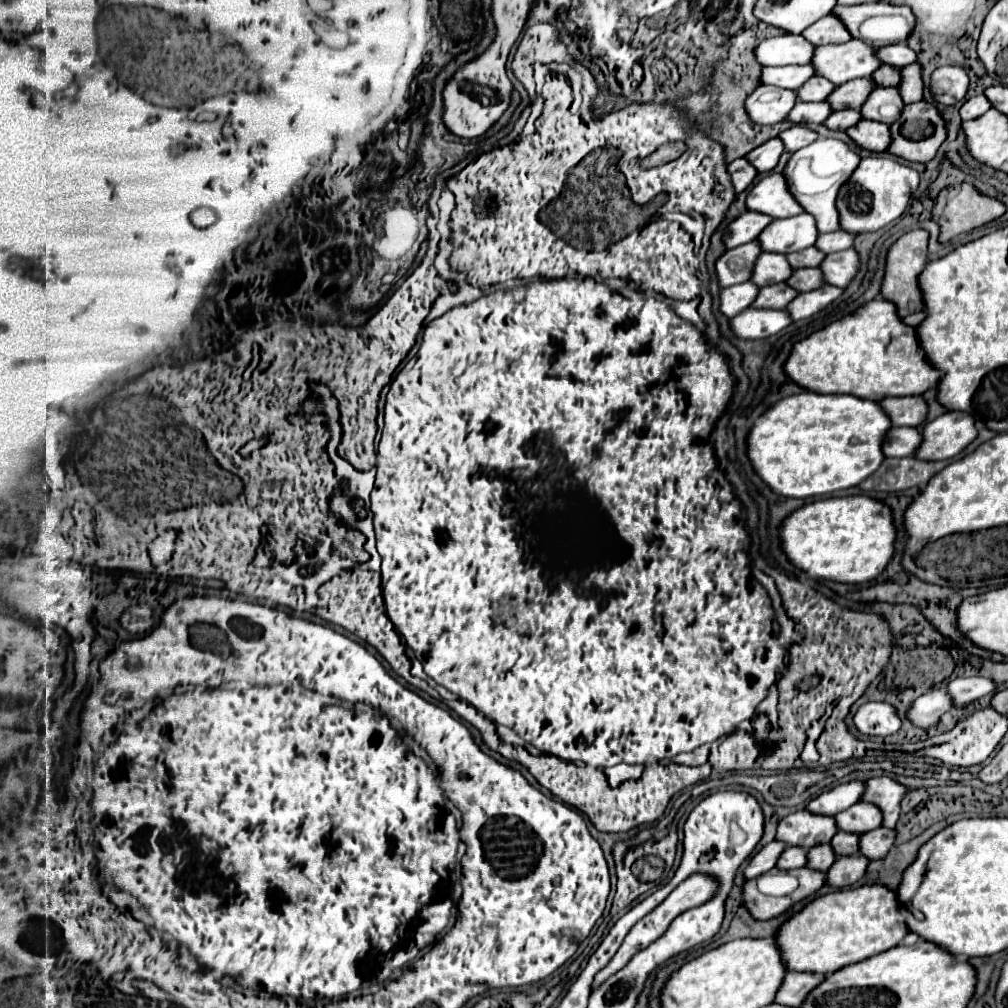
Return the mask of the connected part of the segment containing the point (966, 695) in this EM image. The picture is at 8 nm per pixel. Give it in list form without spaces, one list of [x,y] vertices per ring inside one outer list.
[[[958,677],[946,685],[946,689],[954,697],[956,707],[972,703],[988,693],[994,693],[996,687],[996,681],[990,677]]]

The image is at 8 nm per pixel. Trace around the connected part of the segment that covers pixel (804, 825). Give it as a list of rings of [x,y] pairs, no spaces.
[[[802,809],[780,821],[776,839],[784,841],[788,845],[798,845],[798,847],[810,849],[810,847],[816,847],[822,843],[830,843],[838,831],[840,829],[838,829],[834,817],[816,815],[816,813],[810,813],[808,809]]]

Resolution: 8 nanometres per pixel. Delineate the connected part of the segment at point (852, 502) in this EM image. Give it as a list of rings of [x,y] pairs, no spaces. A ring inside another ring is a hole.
[[[868,495],[832,497],[804,505],[786,517],[780,537],[794,567],[804,569],[812,579],[822,577],[840,583],[866,583],[882,575],[898,543],[892,509]]]

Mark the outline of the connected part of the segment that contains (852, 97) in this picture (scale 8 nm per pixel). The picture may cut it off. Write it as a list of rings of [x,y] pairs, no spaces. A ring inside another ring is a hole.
[[[852,79],[852,83],[844,83],[840,87],[836,87],[836,91],[832,93],[832,109],[840,111],[840,109],[860,109],[868,95],[876,89],[874,79]]]

